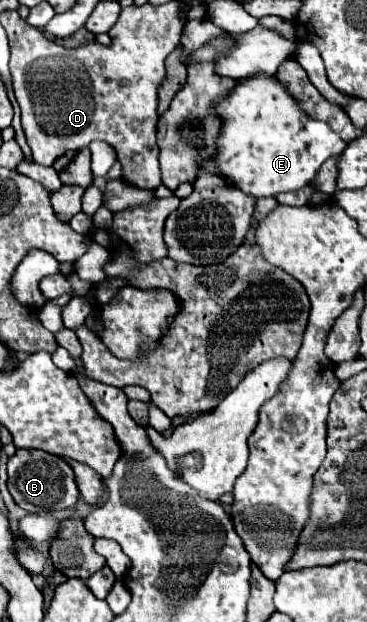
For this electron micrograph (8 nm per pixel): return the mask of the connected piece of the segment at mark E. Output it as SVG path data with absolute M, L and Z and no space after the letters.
M249 76L243 78L227 96L221 98L215 106L217 114L223 118L223 128L217 138L217 164L221 168L221 174L241 188L245 194L253 198L265 198L265 196L277 196L279 192L293 192L303 186L307 186L319 166L335 156L341 154L341 150L347 146L325 122L311 120L297 102L287 94L287 90L275 80L275 76Z

